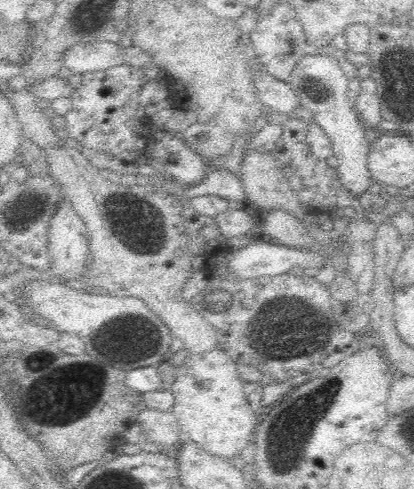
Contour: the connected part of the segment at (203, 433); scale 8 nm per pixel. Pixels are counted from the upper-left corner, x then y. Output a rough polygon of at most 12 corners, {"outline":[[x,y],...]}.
{"outline":[[221,349],[185,359],[181,434],[233,457],[259,421]]}

